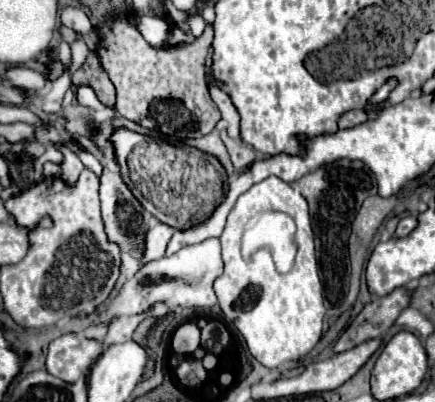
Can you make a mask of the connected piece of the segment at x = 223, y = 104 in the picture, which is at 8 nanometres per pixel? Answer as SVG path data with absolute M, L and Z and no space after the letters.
M219 87L209 89L212 100L221 112L221 118L227 121L227 132L232 138L240 137L240 116L233 105L231 98Z

